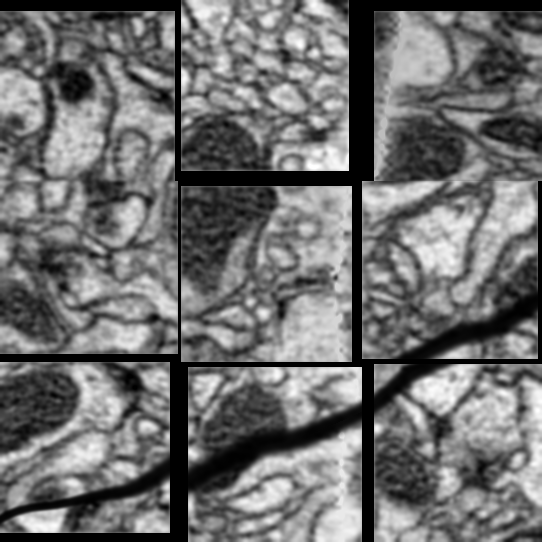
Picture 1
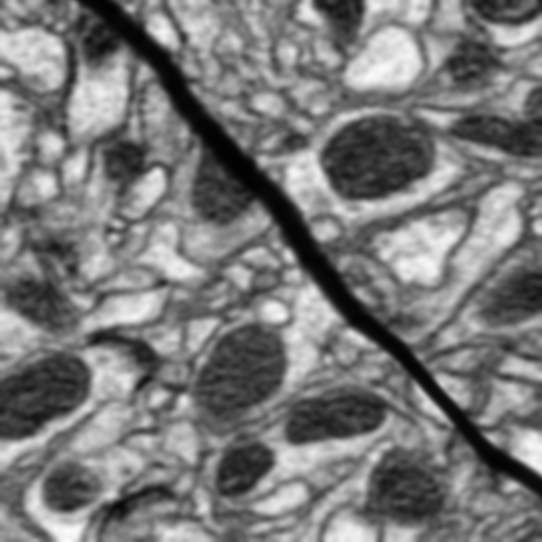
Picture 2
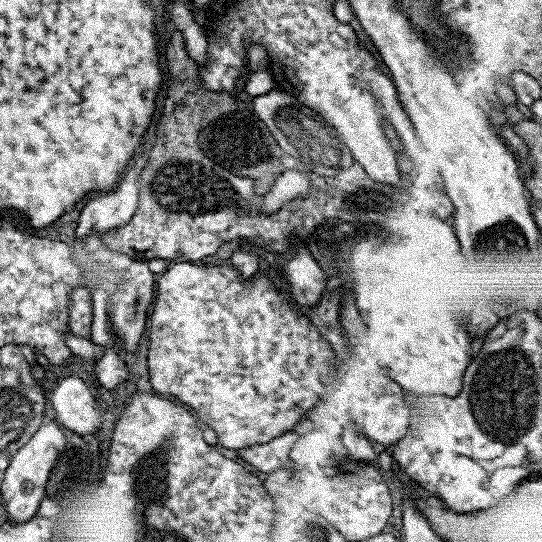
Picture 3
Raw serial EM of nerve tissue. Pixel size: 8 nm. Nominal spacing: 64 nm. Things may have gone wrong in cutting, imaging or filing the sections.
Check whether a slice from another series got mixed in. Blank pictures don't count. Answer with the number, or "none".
3

